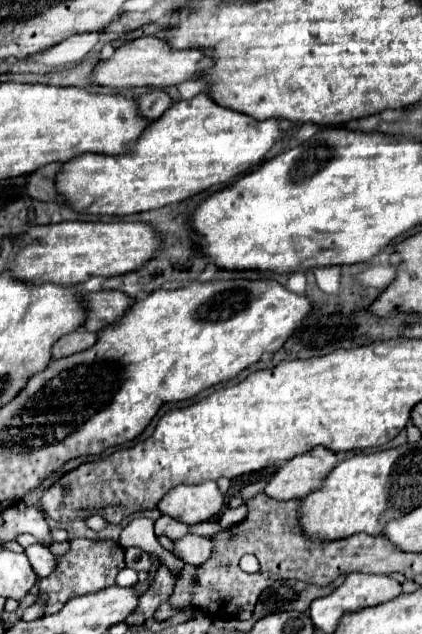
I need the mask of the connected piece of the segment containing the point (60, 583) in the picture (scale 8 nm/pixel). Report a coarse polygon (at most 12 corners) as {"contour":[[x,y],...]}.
{"contour":[[74,539],[38,581],[44,615],[92,595],[124,569],[114,541]]}

